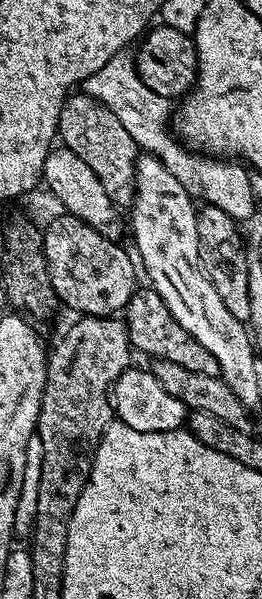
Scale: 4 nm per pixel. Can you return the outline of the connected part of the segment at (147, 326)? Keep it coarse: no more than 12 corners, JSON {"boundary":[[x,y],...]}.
{"boundary":[[136,287],[125,309],[136,353],[219,375],[155,288]]}

